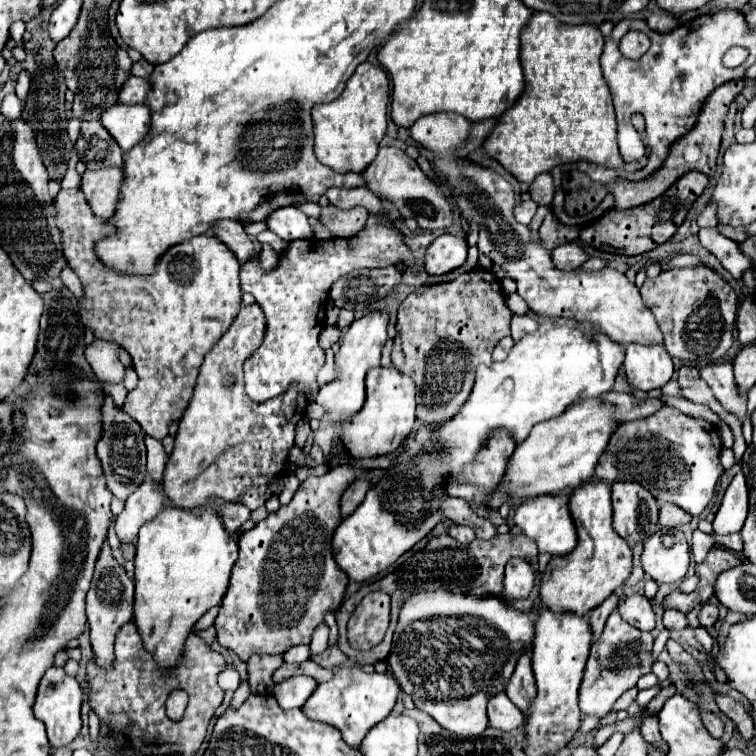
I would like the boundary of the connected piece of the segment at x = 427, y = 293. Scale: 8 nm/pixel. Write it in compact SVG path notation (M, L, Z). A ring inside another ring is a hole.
M480 270L480 276L458 278L448 284L432 288L420 288L410 294L398 310L396 340L392 346L392 364L402 374L410 376L418 390L418 426L440 426L460 412L460 406L468 400L474 386L474 372L478 364L492 364L492 350L504 338L510 336L512 312L506 306L504 294L496 276L488 270Z

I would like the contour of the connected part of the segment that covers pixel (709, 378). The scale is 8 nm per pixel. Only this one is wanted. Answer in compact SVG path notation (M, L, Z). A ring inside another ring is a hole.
M714 362L712 366L700 368L700 374L708 382L708 386L712 388L714 396L718 398L718 402L744 420L748 398L746 396L742 396L742 398L738 396L740 392L738 392L738 388L734 384L732 364L730 362Z

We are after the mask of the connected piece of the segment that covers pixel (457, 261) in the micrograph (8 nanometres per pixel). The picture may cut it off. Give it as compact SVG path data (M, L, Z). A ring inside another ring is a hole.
M452 234L438 236L428 248L424 256L424 270L428 274L446 274L460 268L466 262L468 244Z

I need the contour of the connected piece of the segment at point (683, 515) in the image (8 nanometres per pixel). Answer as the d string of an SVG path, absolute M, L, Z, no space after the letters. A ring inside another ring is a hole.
M660 502L660 524L666 526L666 528L676 528L680 524L688 524L692 520L692 516L684 510L680 510L678 506L674 504L664 504Z

